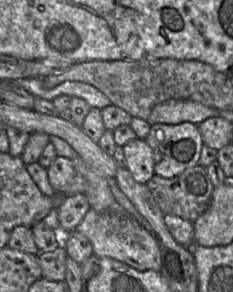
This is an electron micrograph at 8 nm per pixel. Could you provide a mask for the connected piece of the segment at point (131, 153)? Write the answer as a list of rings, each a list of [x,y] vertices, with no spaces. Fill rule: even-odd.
[[[136,138],[123,146],[126,168],[133,179],[139,183],[147,183],[155,174],[155,152],[145,139]]]

